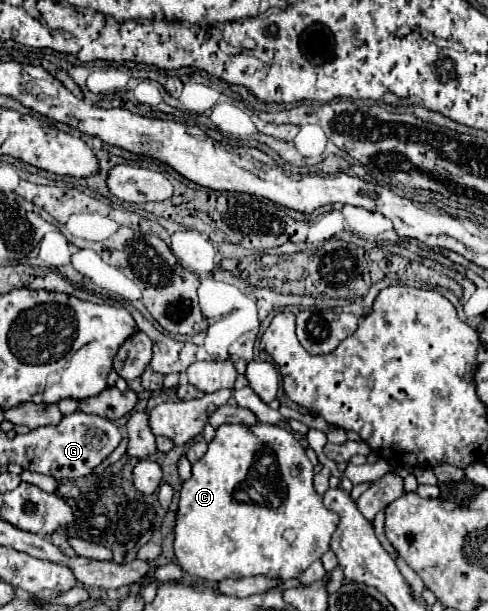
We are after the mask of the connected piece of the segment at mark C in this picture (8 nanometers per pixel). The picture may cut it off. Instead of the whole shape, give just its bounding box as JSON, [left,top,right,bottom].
[174,425,340,583]

